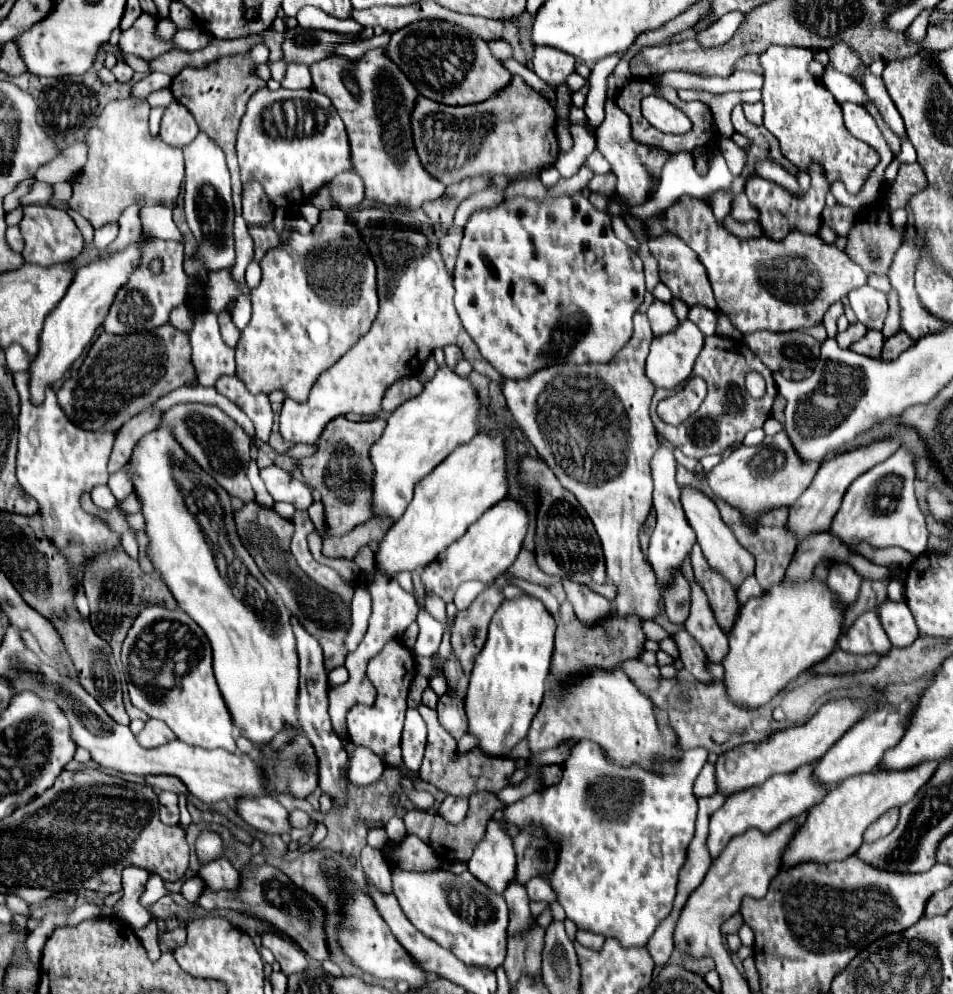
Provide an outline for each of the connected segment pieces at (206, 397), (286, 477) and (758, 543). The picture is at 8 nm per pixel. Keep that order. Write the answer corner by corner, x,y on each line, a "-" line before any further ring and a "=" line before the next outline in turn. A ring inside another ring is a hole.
197,384
197,386
183,386
183,388
179,388
179,390
167,394
165,398
157,400
155,406
161,408
161,410
167,410
167,408
171,408
173,404
179,404
179,402
215,404
215,406
219,406
225,414
229,414
233,420
237,420
237,424
241,424
241,426
249,432
249,436
255,436
251,420
249,420
227,396
223,396
221,392
217,392
213,386
209,386
209,388
207,388
207,386
201,386
201,384
=
275,464
269,468
263,468
259,474
267,486
267,492
273,496
273,500
289,502
297,510
307,510
311,506
311,502
313,502
311,490
301,478
285,472
283,468
279,468
=
709,492
709,498
713,498
713,500
717,502
717,506
719,506
719,510
721,510
721,518
723,518
723,522
725,522
725,524
733,530
733,534
735,534
735,536
737,536
737,540
739,540
739,544
755,556
755,560
757,560
755,578
757,578
757,582
761,584
761,588
765,588
765,590
767,590
767,588
771,588
771,586
779,584
779,582
783,580
785,568
787,568
787,564
789,564
789,560
791,560
791,556
793,556
795,548
797,548
797,544
795,544
793,536
785,530
787,508
777,508
777,510
773,510
773,512
763,514
763,516
761,516
761,520
759,520
759,524
757,524
757,530
755,530
755,532
751,532
751,530
745,526
745,522
743,522
743,518
741,518
741,514
739,514
735,508
731,508
729,504
725,504
725,502
717,500
711,492

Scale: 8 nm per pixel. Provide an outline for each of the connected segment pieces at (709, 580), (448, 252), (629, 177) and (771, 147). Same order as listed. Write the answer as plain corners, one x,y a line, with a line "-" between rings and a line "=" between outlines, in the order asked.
695,544
693,552
691,552
691,564
693,564
693,572
695,572
695,580
699,582
699,586
703,588
703,592
707,592
709,604
713,608
715,620
719,624
719,628
723,632
731,630
733,620
737,616
737,596
735,590
731,588
731,584
717,576
717,572
713,572
707,564
707,560
701,554
701,548
=
451,226
447,230
445,236
441,236
439,240
439,252
443,256
443,262
445,262
445,268
449,274
453,274
453,266
455,266
455,258
457,258
457,252
459,252
459,244
461,244
461,228
459,226
=
607,100
605,120
595,130
595,136
597,136
597,150
605,156
605,160
611,164
611,170
617,174
617,192
629,204
643,204
645,200
653,198
659,188
661,170
671,160
671,152
661,150
657,146
645,146
633,140
630,118
617,106
615,100
=
737,104
737,106
733,108
731,120
733,120
735,132
743,134
743,136
749,138
749,142
751,142
751,144
745,148
747,164
745,164
745,168
743,168
743,174
741,174
743,178
753,176
755,164
761,162
761,160
771,160
771,162
775,162
775,164
779,164
779,166
787,164
785,156
783,156
781,150
779,150
777,140
775,140
763,126
755,126
755,124
747,122
741,104

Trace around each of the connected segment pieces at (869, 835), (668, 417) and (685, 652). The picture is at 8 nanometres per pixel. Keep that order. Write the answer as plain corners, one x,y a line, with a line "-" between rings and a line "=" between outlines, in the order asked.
891,808
889,812
885,812
879,820
875,820
863,834
863,840
865,842
873,842
873,840
879,840
883,836
887,836
895,826
897,826
897,820
899,820
899,810
897,808
=
691,376
683,386
683,390
677,392
677,396
659,402
657,414
663,422
679,426
687,420
687,416
691,416
701,406
705,396
707,396
707,382
699,376
=
685,630
671,634
671,638
677,644
679,660
683,662
685,670
697,676
697,680
711,680
711,674
705,670
705,652
701,650
701,646
693,638
689,638

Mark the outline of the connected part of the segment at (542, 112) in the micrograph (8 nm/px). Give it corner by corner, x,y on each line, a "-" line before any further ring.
513,76
497,98
473,106
445,106
429,98
417,96
411,112
411,130
415,152
423,168
437,180
447,176
447,166
449,166
449,182
455,182
465,174
471,176
491,172
515,176
519,172
543,170
549,164
555,164
559,158
559,146
555,138
555,110
551,102
543,94
527,86
521,76

